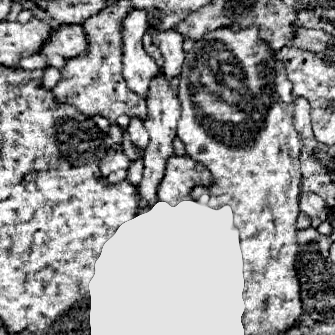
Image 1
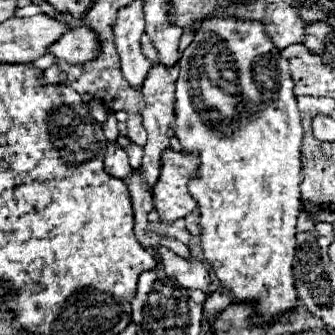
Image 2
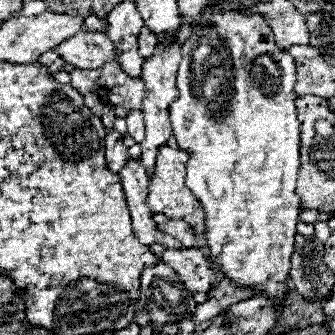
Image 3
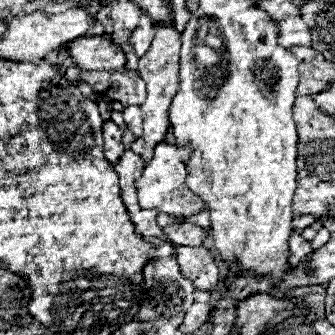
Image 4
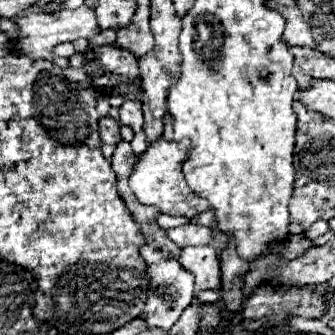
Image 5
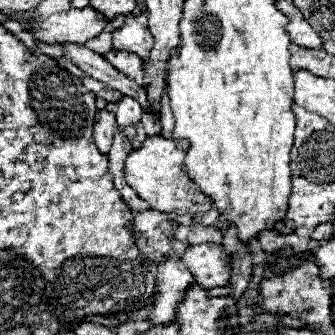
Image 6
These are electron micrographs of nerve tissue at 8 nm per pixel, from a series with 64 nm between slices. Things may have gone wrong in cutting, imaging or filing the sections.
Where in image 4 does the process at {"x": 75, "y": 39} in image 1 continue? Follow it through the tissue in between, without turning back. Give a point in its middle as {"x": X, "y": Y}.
{"x": 90, "y": 53}

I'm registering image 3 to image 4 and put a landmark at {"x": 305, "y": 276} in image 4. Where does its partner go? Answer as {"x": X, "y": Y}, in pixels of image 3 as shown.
{"x": 305, "y": 276}

